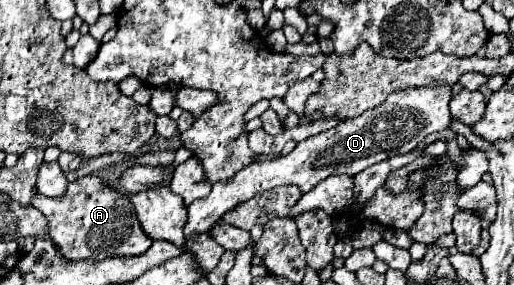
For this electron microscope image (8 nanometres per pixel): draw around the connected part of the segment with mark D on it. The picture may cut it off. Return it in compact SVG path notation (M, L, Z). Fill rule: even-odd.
M418 86L418 88L404 88L390 94L380 106L366 110L364 114L344 120L340 126L312 136L280 158L266 160L262 164L250 164L246 170L238 172L234 182L218 182L212 186L212 192L188 206L188 224L186 236L198 236L210 230L210 222L220 220L228 210L232 210L238 202L246 202L256 194L272 190L276 186L298 186L302 192L312 190L320 180L332 174L348 174L356 176L358 172L366 170L368 166L382 162L396 154L412 152L428 134L446 130L452 122L448 102L452 98L452 86Z

